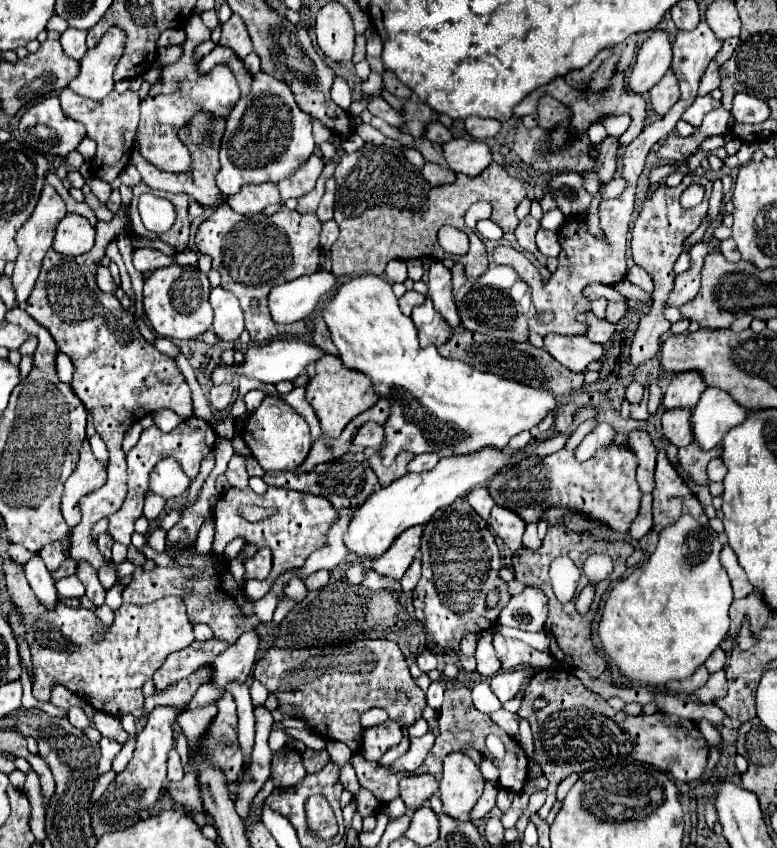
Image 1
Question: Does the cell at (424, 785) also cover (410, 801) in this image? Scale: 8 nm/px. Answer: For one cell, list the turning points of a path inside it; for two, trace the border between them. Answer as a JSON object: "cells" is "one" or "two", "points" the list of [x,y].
{"cells":"one","points":[[419,796]]}

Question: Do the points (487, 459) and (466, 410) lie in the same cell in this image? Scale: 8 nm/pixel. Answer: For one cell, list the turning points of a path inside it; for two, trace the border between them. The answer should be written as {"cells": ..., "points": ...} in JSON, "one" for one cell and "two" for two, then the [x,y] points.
{"cells":"two","points":[[441,459],[457,455],[479,453],[480,450],[487,448],[493,448],[498,450],[503,450],[507,448]]}

